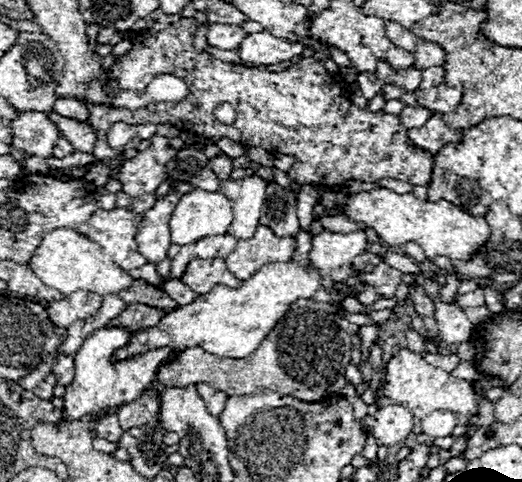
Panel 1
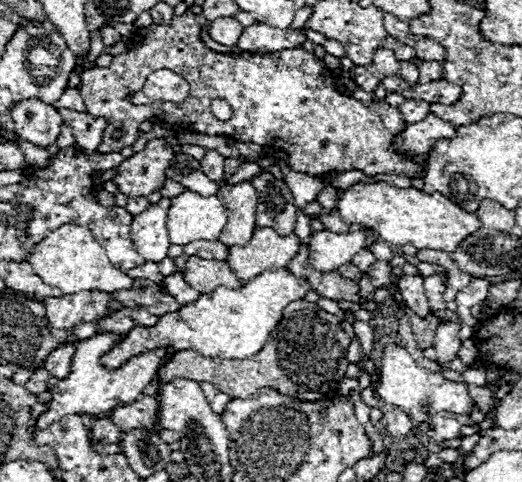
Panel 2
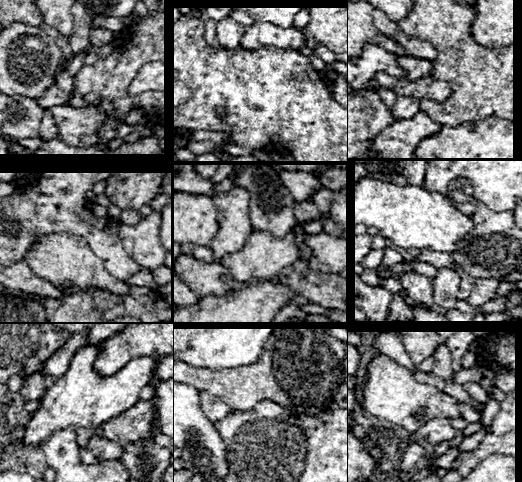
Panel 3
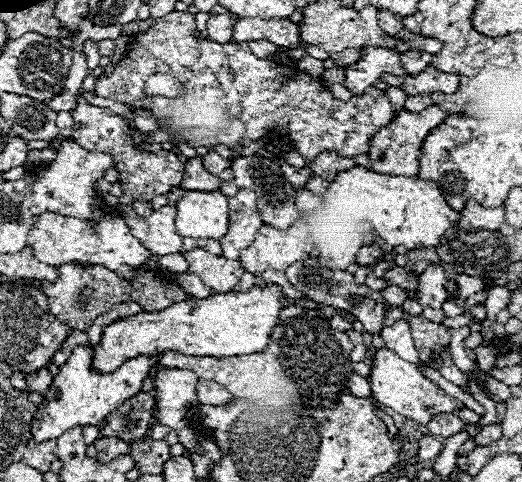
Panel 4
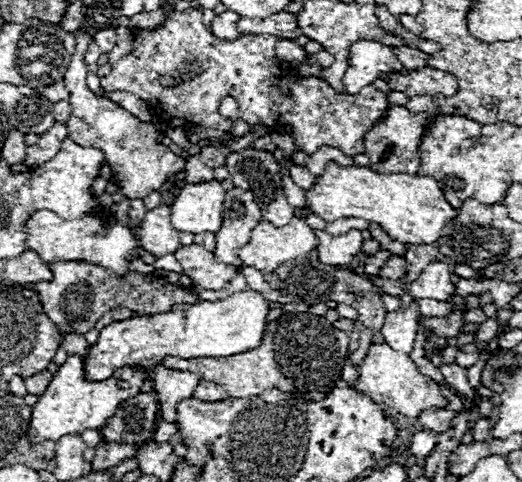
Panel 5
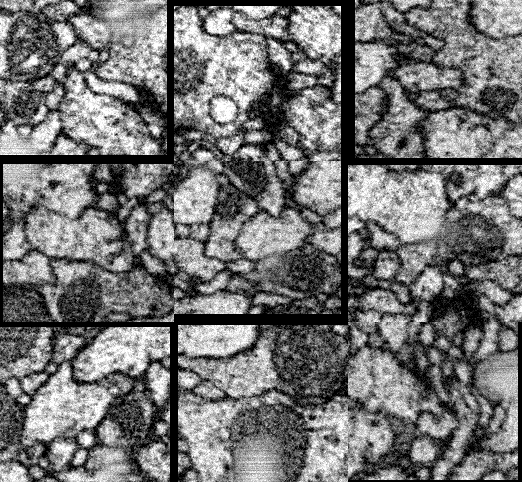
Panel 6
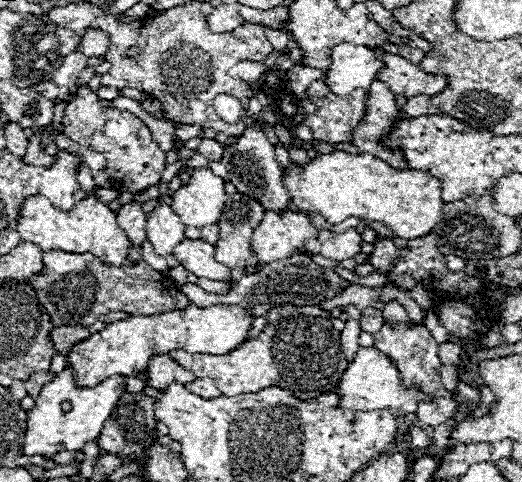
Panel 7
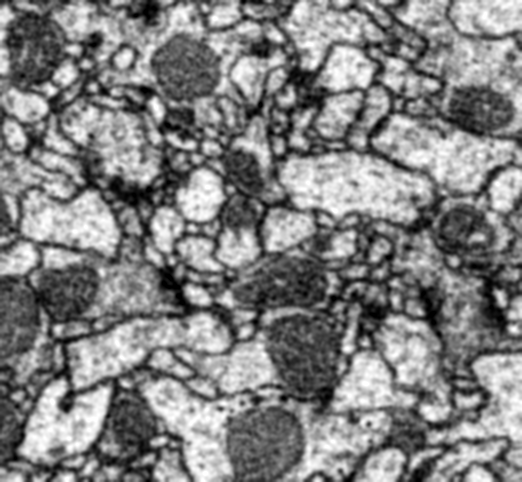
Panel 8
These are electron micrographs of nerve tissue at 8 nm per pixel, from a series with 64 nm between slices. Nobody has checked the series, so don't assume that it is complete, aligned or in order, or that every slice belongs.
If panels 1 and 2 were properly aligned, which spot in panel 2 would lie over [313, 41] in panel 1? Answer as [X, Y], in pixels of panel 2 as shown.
[312, 33]

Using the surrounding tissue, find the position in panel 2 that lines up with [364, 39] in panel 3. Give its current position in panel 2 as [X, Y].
[373, 42]

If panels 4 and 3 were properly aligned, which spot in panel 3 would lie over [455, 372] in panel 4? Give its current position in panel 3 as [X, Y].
[449, 376]

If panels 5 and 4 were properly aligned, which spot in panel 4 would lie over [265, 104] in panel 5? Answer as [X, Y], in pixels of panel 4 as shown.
[264, 106]

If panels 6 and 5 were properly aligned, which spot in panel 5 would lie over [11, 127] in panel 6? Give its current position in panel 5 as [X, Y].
[17, 133]

